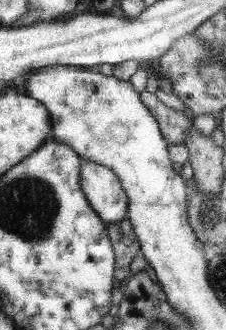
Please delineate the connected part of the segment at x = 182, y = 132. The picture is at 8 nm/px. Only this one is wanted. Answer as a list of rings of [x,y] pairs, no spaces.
[[[146,89],[141,93],[141,98],[158,119],[160,129],[169,145],[181,144],[188,140],[188,130],[191,128],[192,117],[161,103],[155,93]]]

